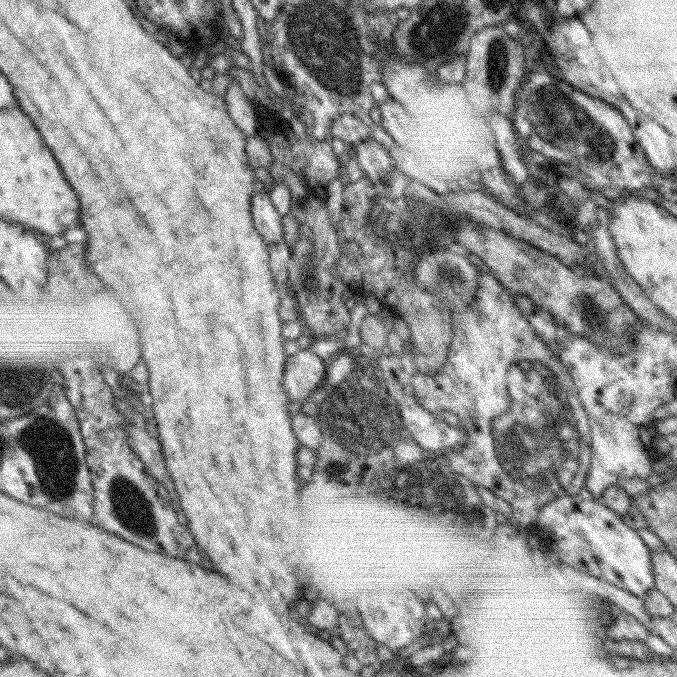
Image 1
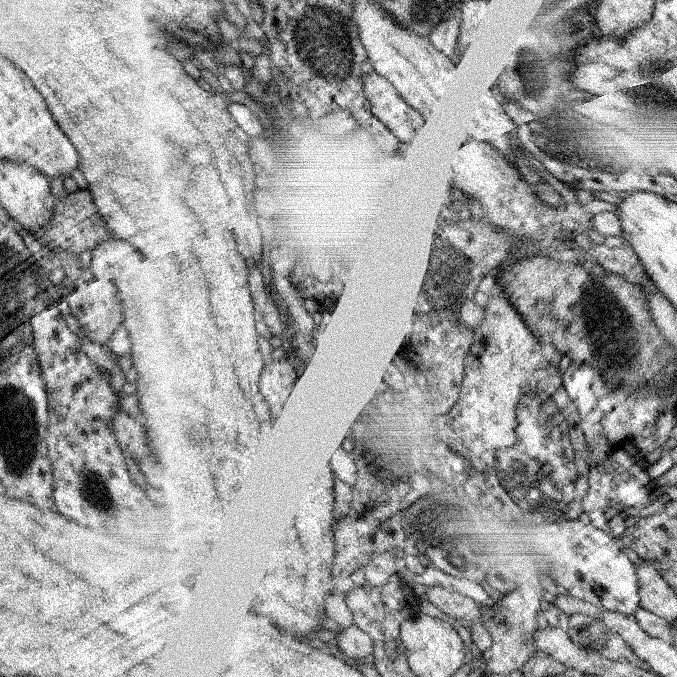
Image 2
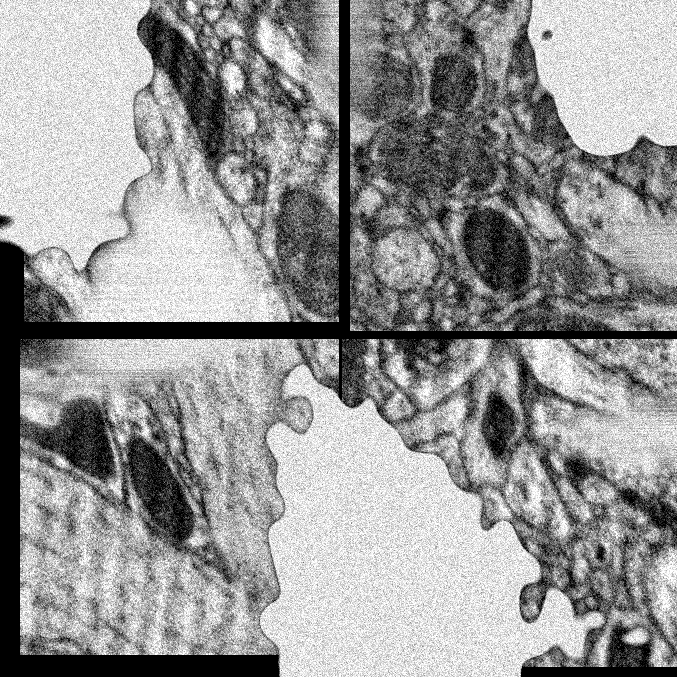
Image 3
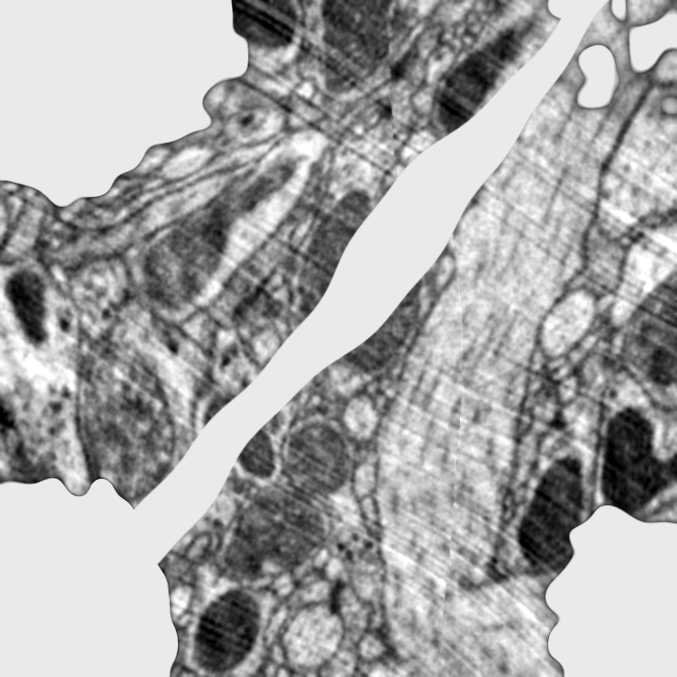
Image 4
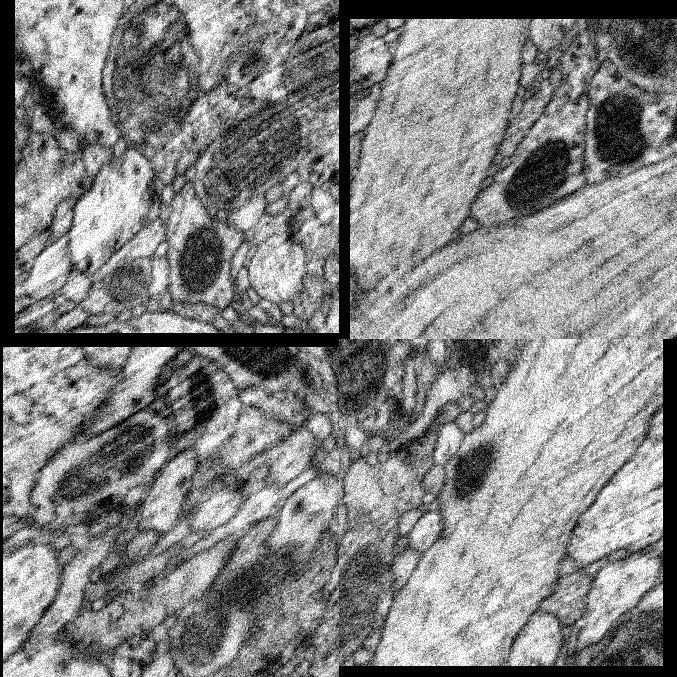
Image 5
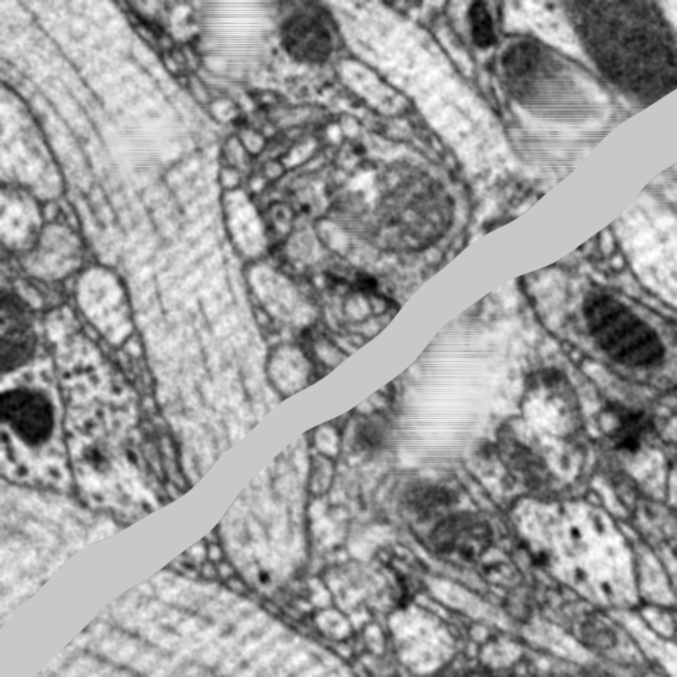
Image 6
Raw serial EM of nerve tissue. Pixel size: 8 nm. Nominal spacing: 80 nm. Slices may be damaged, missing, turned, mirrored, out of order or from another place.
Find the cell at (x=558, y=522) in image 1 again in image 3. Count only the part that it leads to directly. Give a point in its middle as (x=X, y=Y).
(x=614, y=224)

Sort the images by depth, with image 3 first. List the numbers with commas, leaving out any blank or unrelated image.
3, 4, 5, 1, 2, 6

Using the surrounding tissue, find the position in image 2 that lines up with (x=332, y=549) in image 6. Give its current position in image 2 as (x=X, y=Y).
(x=348, y=565)

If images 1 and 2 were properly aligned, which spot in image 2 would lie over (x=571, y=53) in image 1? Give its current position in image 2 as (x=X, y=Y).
(x=619, y=78)

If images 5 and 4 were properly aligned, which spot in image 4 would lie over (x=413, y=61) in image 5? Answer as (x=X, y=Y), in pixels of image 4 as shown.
(x=404, y=421)

